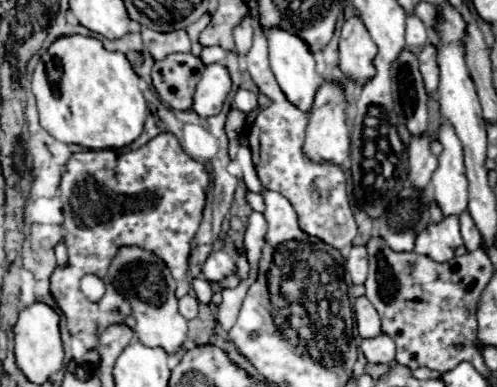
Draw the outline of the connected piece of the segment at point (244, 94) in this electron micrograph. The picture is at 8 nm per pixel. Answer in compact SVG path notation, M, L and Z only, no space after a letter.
M237 89L235 97L233 97L233 107L243 113L251 113L257 107L257 95L247 89Z

